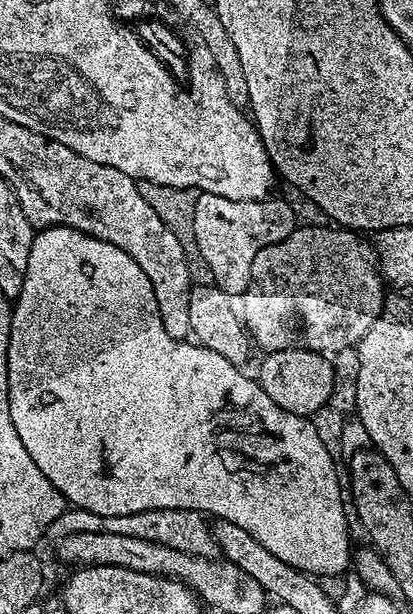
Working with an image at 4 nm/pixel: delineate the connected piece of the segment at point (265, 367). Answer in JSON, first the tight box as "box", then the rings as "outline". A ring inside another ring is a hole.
{"box":[258,344,332,418],"outline":[[[293,344],[286,350],[269,350],[260,362],[258,381],[260,387],[286,412],[308,418],[316,416],[320,409],[332,398],[332,366],[323,353],[301,348]]]}

